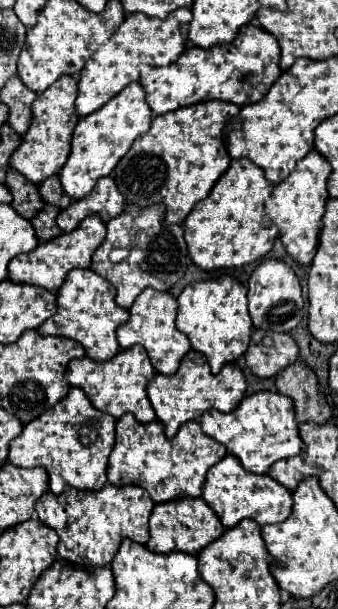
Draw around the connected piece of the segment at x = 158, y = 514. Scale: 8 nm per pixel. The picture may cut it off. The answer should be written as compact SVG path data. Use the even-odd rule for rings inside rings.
M178 499L170 503L160 503L154 507L150 515L150 541L146 547L154 553L192 553L198 555L208 543L224 533L224 525L220 523L218 515L204 499Z

